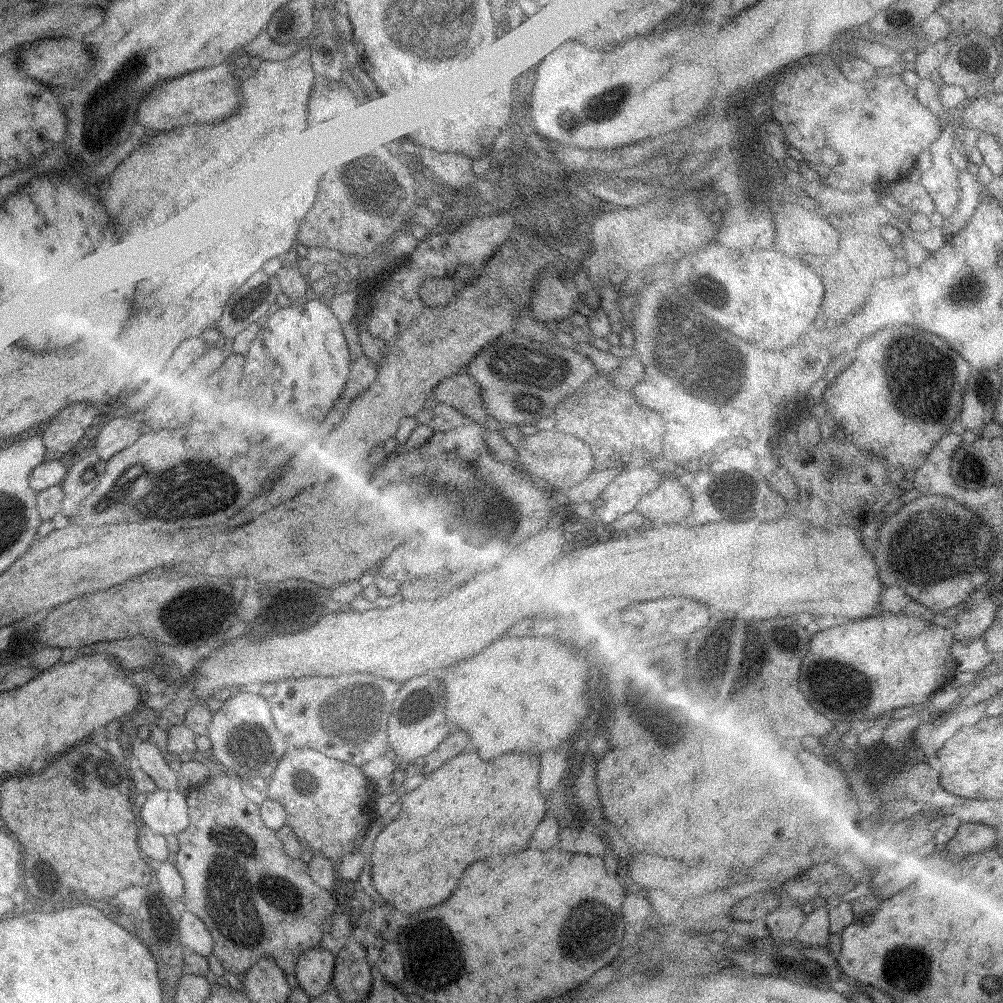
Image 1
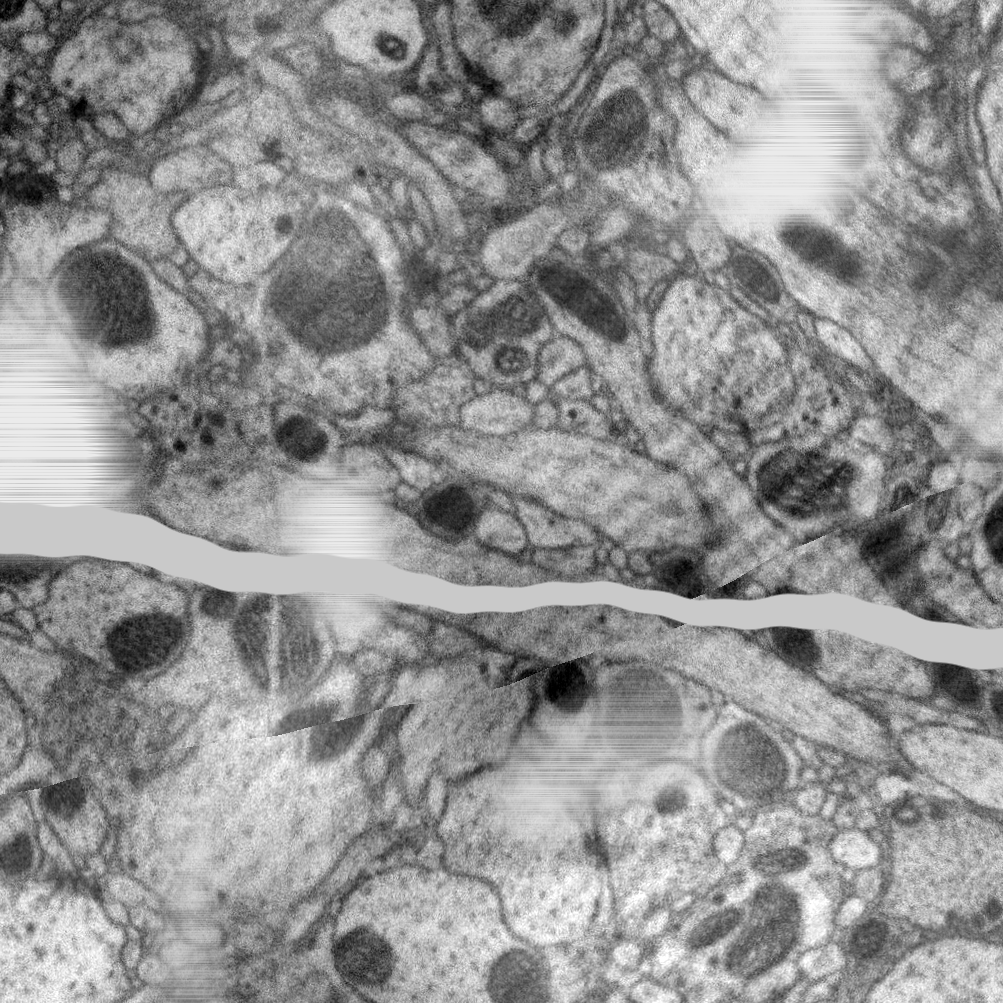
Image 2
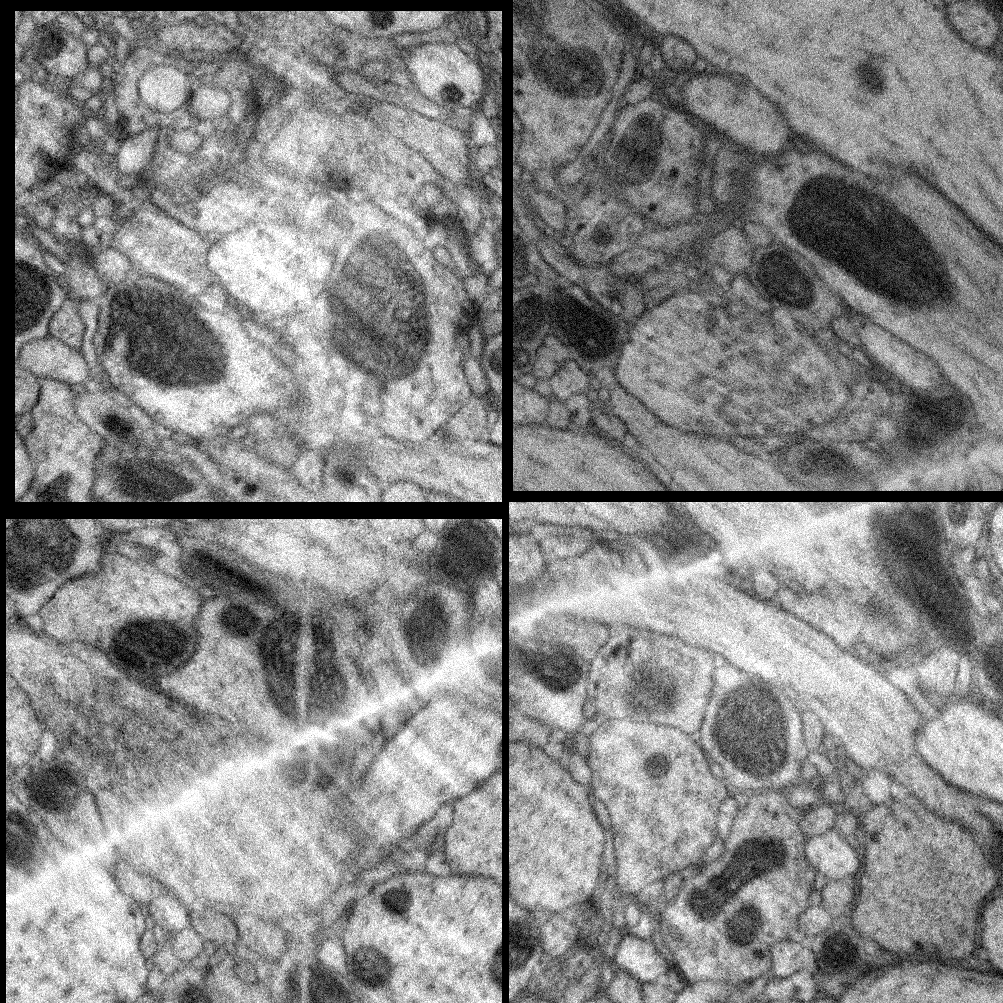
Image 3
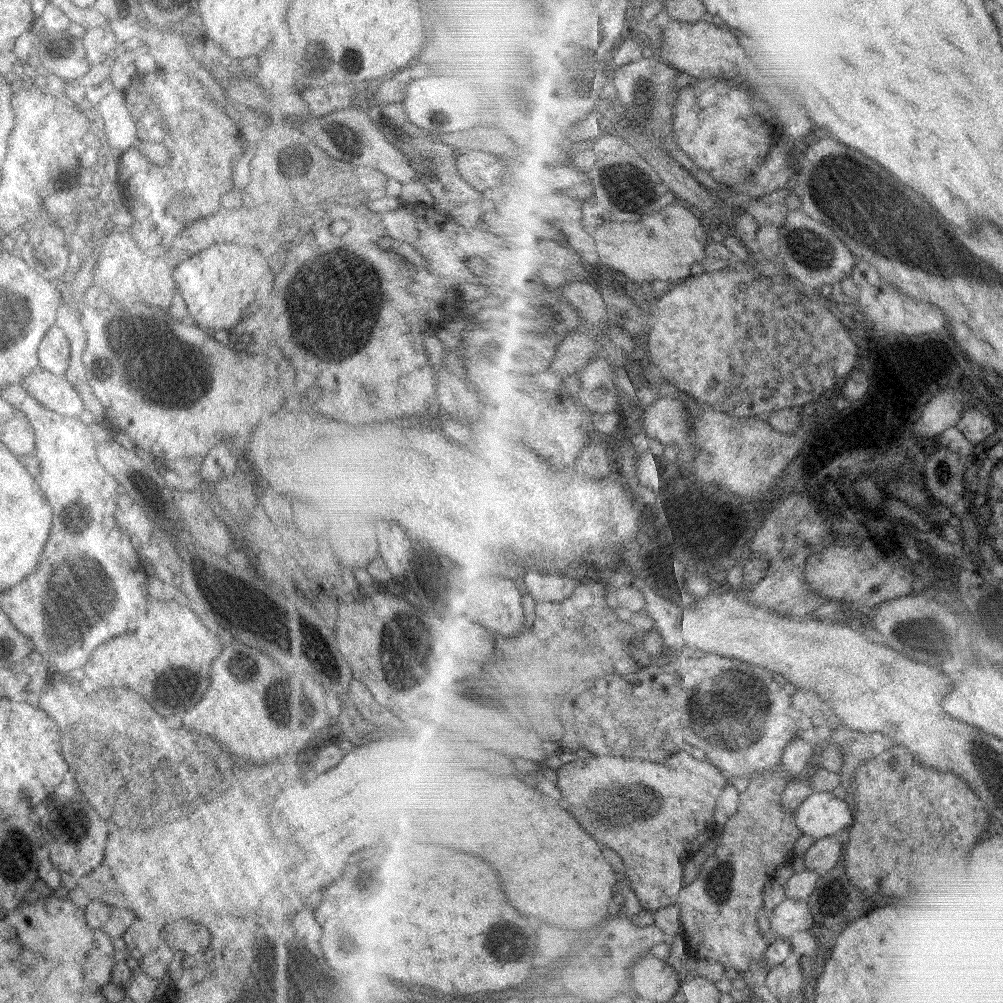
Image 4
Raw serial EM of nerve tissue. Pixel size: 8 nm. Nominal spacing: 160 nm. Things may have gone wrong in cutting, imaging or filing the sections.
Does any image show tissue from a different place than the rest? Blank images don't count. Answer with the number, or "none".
none

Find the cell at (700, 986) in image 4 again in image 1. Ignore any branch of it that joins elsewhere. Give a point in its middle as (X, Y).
(265, 986)

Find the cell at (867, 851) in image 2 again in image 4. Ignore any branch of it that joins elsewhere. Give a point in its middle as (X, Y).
(822, 817)

